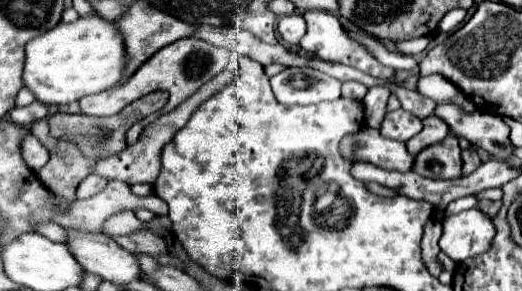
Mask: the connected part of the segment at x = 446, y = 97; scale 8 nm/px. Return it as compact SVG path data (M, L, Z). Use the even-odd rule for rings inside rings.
M441 76L419 78L417 90L423 92L427 98L431 98L437 104L455 104L465 114L473 114L477 110L475 104L469 98L465 98L463 94L459 94L459 90L455 90L455 86L451 82L447 82L445 78L441 78Z

